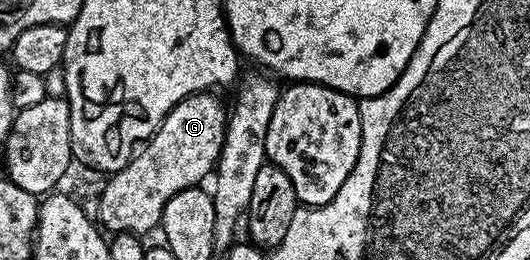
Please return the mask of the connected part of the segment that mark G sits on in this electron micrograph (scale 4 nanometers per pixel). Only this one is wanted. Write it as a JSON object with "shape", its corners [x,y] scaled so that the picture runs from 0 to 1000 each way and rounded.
{"shape":[[[379,354],[360,362],[325,419],[306,462],[306,477],[294,496],[292,515],[258,573],[257,588],[242,619],[240,638],[217,658],[211,685],[198,708],[196,731],[187,735],[191,796],[185,800],[185,854],[198,888],[211,885],[213,904],[253,900],[274,908],[289,881],[300,873],[306,846],[306,815],[313,800],[313,769],[336,738],[343,738],[360,715],[377,715],[383,685],[402,665],[408,623],[419,585],[423,512],[430,500],[432,427],[415,396],[408,354]]]}

